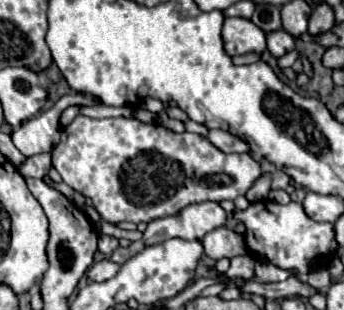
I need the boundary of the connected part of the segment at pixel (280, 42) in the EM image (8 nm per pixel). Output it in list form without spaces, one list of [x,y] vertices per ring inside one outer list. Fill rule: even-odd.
[[[277,29],[275,33],[267,33],[267,49],[271,51],[273,57],[281,57],[283,53],[291,51],[293,47],[295,47],[295,39],[285,29]]]

